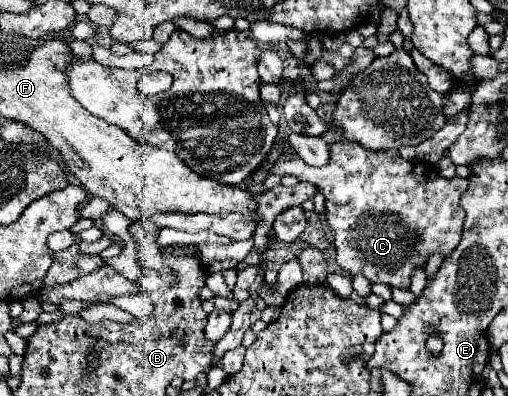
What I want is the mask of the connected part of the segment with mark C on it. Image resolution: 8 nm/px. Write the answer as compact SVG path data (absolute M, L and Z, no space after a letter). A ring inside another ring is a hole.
M340 138L340 140L330 142L328 146L330 146L330 162L328 162L324 168L310 168L310 166L306 166L296 154L280 154L280 156L274 160L272 168L270 168L270 174L276 174L276 176L296 176L300 182L312 182L312 184L324 194L324 198L326 198L326 218L328 218L328 226L330 226L330 230L334 232L336 262L340 264L340 268L342 268L344 272L348 272L348 274L352 274L352 276L354 276L354 274L362 274L362 276L366 276L370 282L382 282L382 284L388 284L388 286L394 286L394 288L408 288L408 286L410 286L410 274L412 274L412 270L414 270L416 266L424 266L426 260L430 258L430 254L440 252L440 254L448 256L448 254L458 246L458 242L460 242L460 238L462 238L462 224L464 224L464 210L460 208L460 196L462 196L462 192L468 188L468 180L466 180L466 178L454 176L452 180L446 180L446 178L438 176L434 168L430 168L430 166L426 166L426 164L406 162L396 150L378 150L378 152L374 152L374 150L362 148L362 146L360 146L358 142L354 142L354 140L346 142L344 138Z

